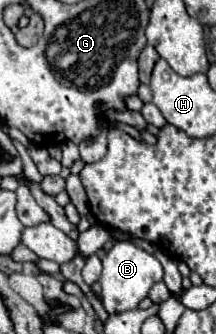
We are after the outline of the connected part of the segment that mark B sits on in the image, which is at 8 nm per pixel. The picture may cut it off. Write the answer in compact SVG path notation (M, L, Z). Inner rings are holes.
M115 242L115 246L103 258L103 276L99 280L105 310L109 314L115 314L137 308L137 304L147 296L151 286L159 280L163 280L163 266L153 254L141 250L133 242Z

